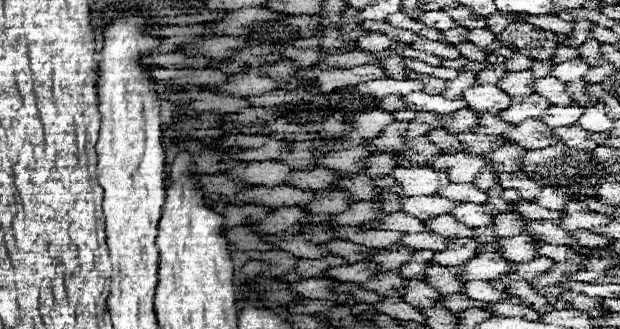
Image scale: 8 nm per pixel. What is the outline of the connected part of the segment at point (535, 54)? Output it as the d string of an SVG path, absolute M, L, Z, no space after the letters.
M511 22L497 40L505 46L509 44L515 52L531 60L551 60L555 54L555 34L539 30L525 22Z

